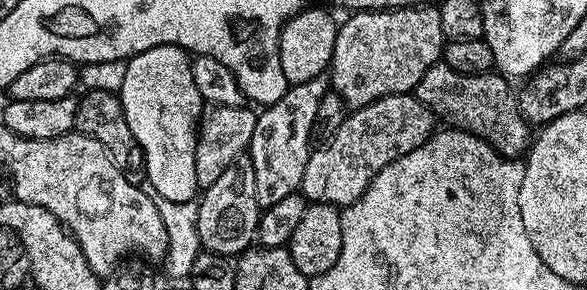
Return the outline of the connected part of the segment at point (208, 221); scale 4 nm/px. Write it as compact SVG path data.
M245 155L230 163L224 174L209 189L203 190L196 207L194 228L198 231L201 246L207 252L232 259L245 249L253 248L258 237L262 206L258 203L258 195L254 191L254 167L251 157Z

